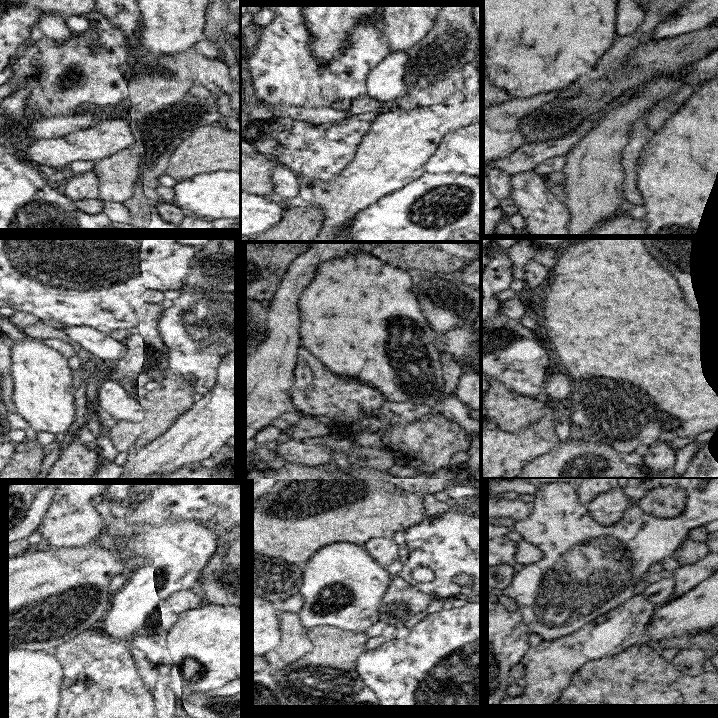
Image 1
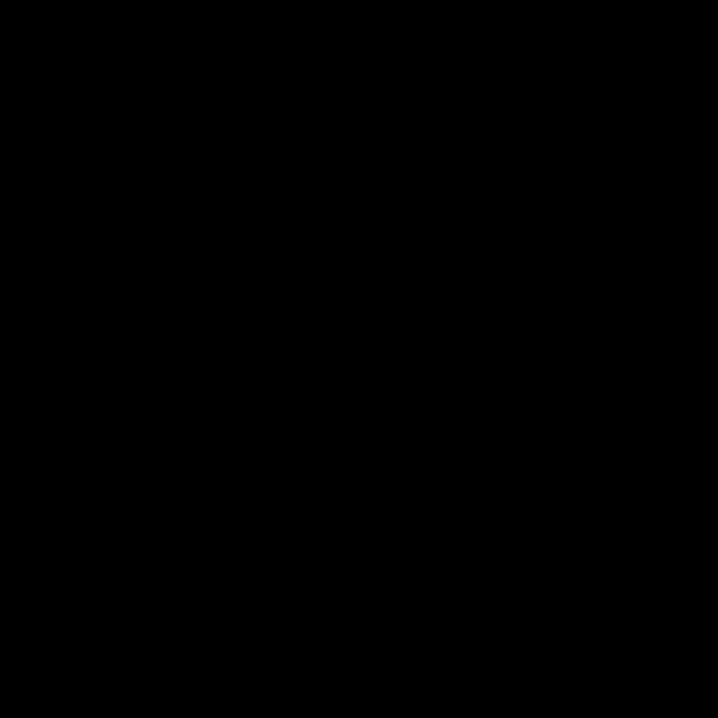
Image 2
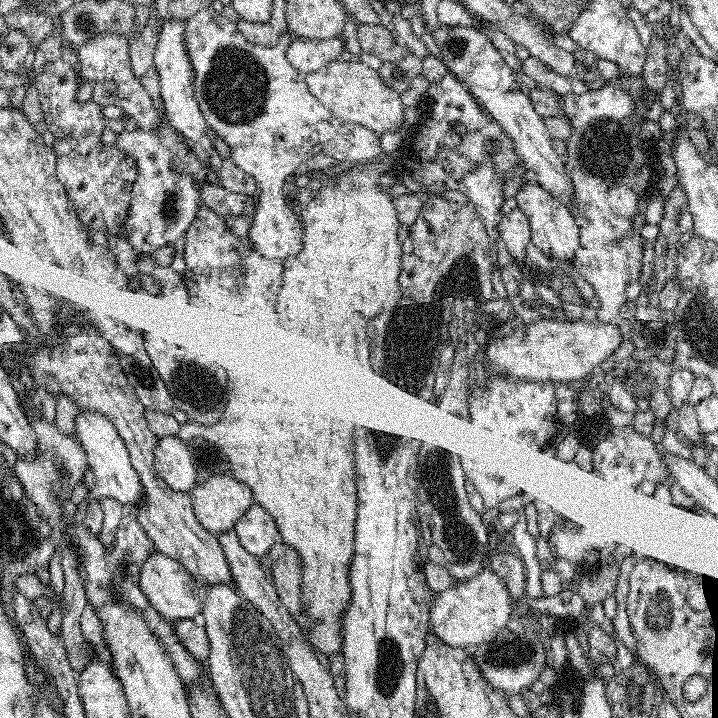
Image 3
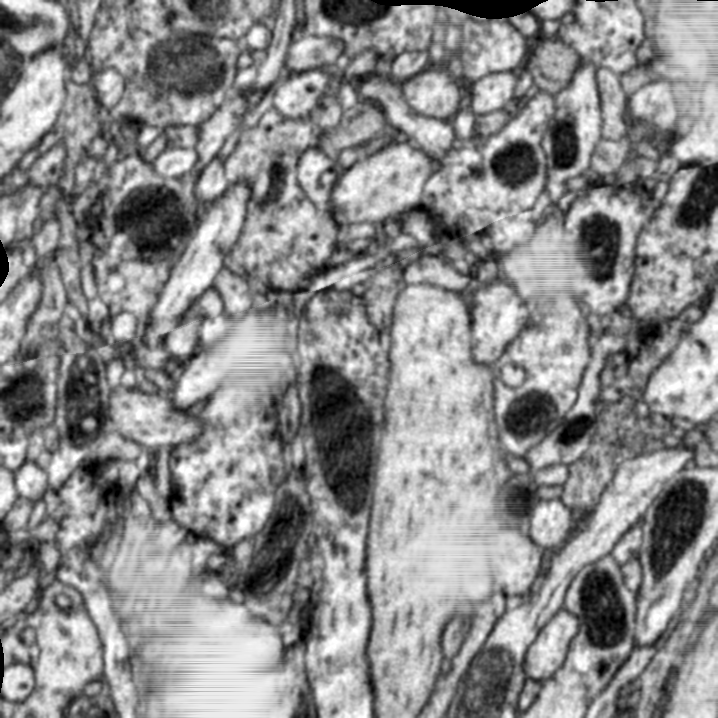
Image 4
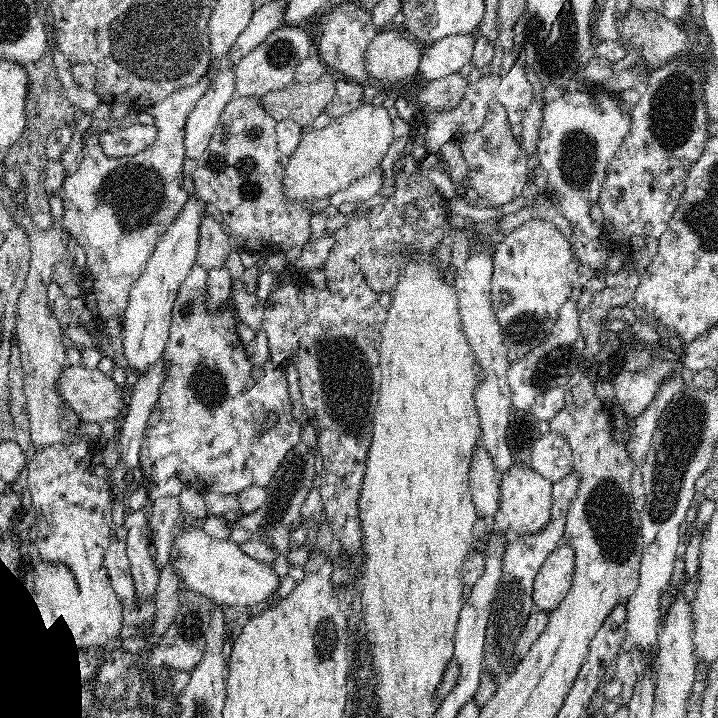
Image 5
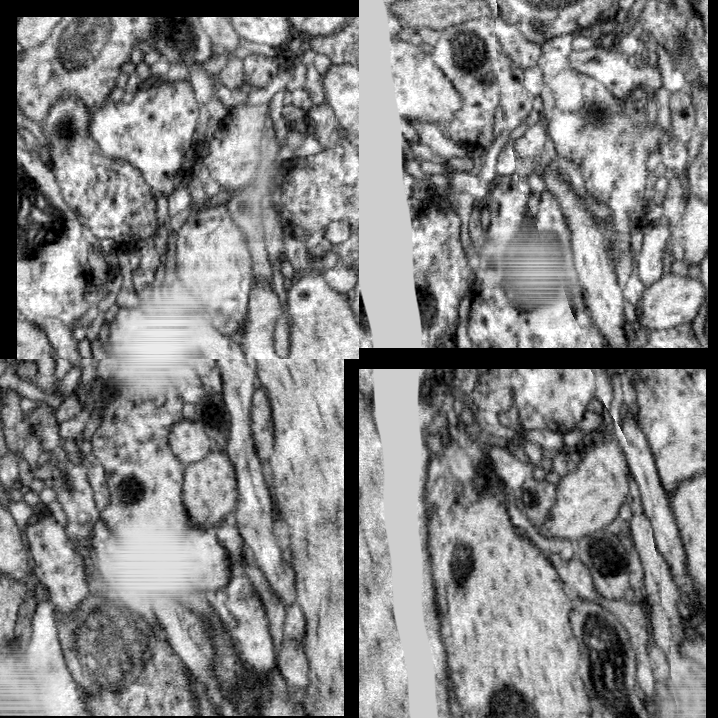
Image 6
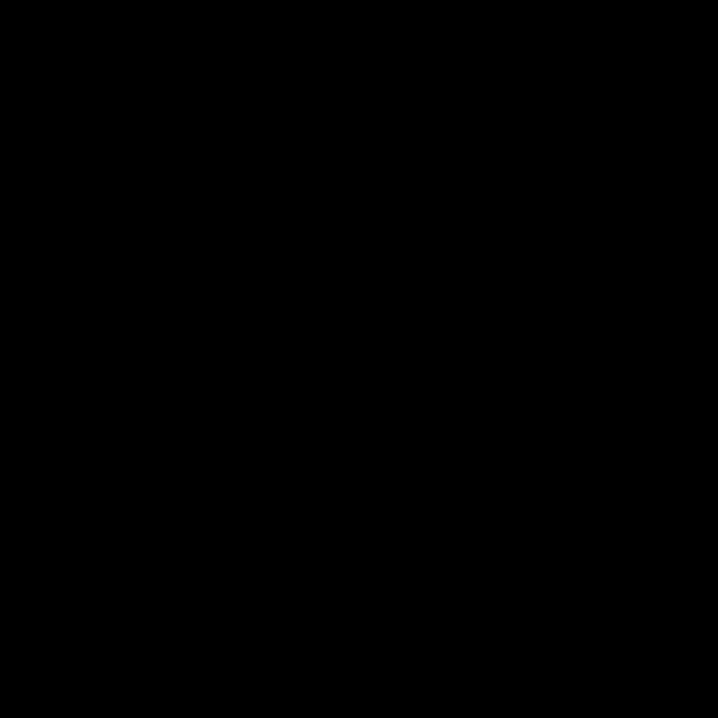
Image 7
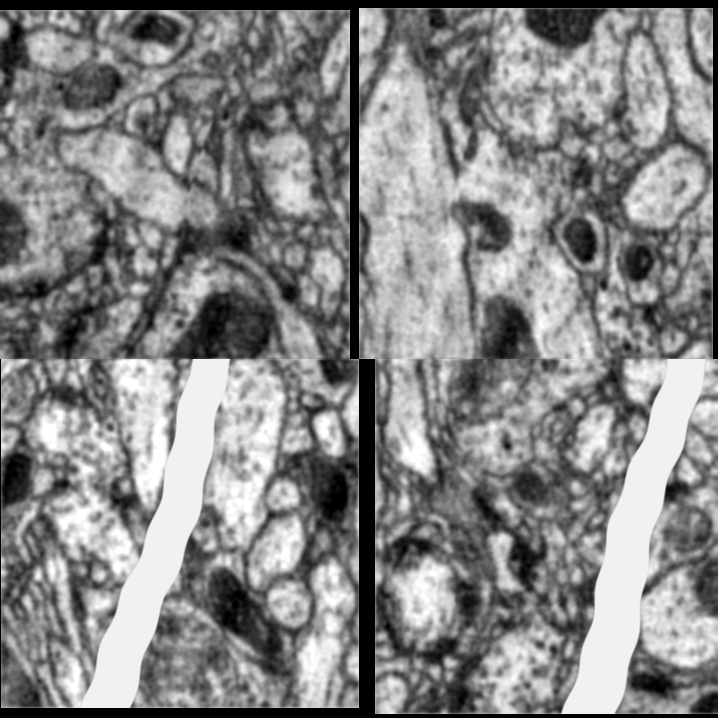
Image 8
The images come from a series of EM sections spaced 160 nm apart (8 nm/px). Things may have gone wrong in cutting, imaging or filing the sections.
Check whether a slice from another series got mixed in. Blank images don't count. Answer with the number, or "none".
1

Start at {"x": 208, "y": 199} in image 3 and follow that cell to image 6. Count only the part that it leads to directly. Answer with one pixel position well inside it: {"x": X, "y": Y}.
{"x": 234, "y": 150}

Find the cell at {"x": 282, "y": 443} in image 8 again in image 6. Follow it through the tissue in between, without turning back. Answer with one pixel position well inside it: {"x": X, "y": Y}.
{"x": 188, "y": 385}

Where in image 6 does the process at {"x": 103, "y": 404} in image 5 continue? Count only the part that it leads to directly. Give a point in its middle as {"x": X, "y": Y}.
{"x": 672, "y": 301}

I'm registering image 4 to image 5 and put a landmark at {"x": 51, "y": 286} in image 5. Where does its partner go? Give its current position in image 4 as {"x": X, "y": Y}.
{"x": 65, "y": 304}

